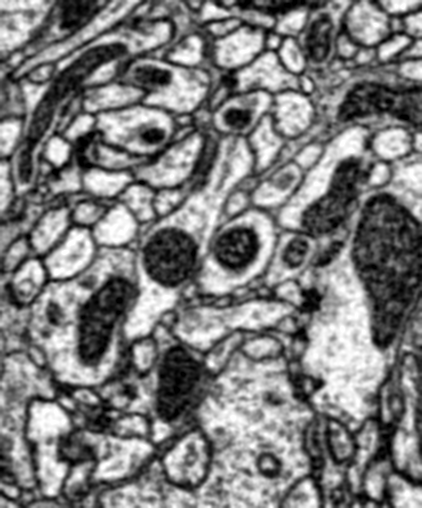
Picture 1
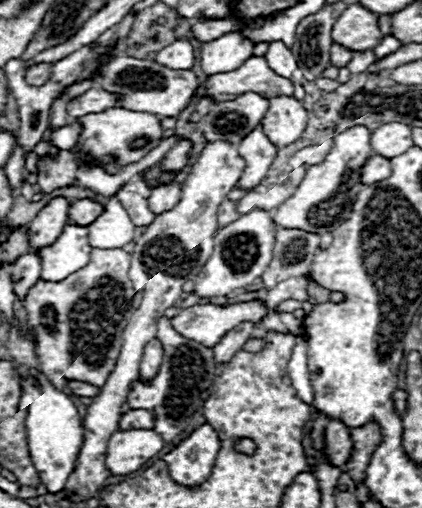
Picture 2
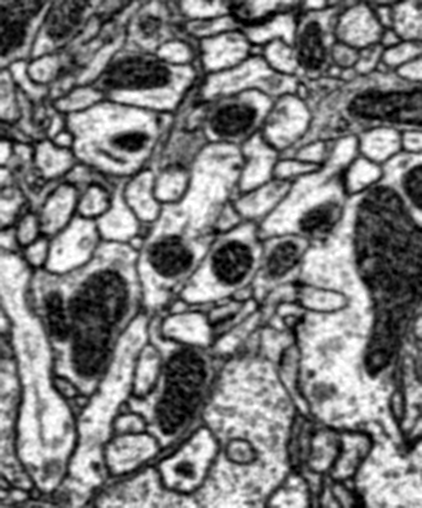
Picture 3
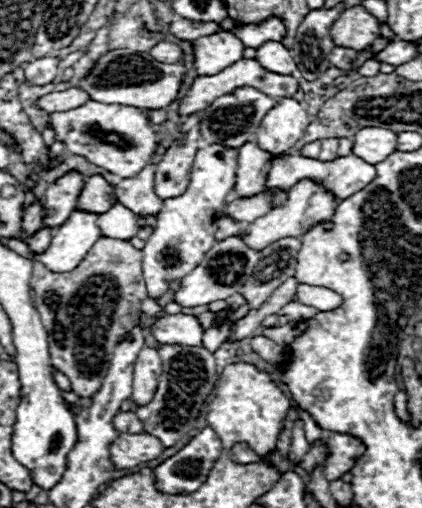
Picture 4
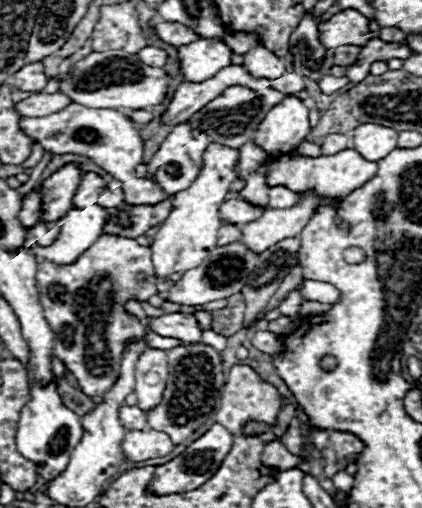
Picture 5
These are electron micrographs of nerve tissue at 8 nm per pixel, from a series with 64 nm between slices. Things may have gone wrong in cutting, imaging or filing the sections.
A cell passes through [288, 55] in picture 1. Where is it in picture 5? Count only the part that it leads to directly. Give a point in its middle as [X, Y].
[262, 63]

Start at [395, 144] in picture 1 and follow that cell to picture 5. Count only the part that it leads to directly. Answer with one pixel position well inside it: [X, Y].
[375, 142]

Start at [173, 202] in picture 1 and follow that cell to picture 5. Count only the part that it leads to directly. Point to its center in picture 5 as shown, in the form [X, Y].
[179, 166]

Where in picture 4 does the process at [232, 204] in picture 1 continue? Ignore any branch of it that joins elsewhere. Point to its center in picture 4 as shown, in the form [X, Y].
[226, 227]

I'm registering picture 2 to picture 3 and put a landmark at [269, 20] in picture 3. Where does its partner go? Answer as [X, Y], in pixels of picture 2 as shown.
[264, 24]

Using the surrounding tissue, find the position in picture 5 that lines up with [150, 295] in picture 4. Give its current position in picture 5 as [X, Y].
[156, 292]

